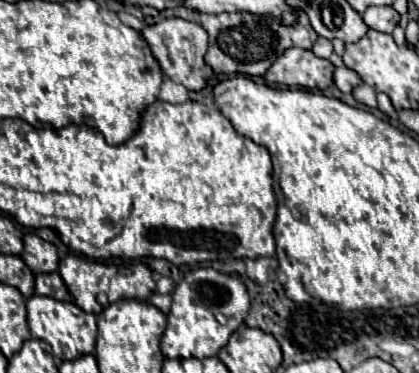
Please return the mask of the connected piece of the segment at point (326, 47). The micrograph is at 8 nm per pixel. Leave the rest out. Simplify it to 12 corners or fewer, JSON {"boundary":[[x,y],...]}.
{"boundary":[[318,37],[312,53],[316,57],[332,55],[332,43],[326,37]]}

